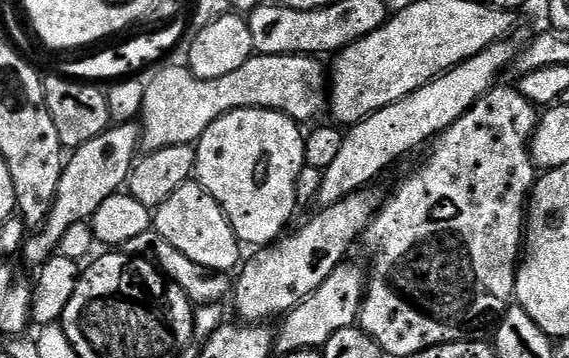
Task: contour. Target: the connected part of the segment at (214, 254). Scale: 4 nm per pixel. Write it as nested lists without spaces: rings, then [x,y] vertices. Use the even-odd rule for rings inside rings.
[[[197,181],[181,185],[169,201],[154,208],[153,227],[161,236],[175,245],[193,262],[208,267],[213,271],[234,272],[240,266],[239,238],[233,233],[233,225],[225,217],[221,205],[213,201],[213,197]]]

